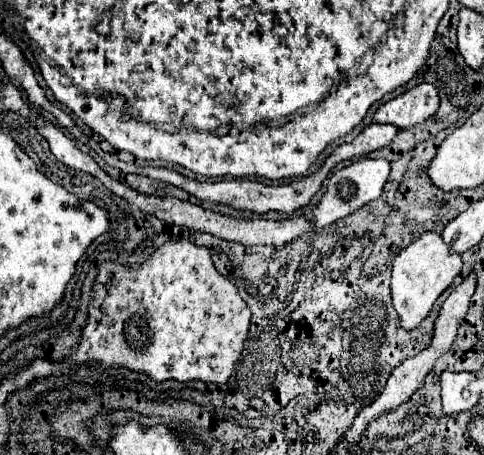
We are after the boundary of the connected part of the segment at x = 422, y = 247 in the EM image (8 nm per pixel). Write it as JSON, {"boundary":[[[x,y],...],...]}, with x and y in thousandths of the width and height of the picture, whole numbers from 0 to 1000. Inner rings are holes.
{"boundary":[[[876,510],[843,545],[826,549],[810,576],[810,668],[826,695],[826,712],[839,725],[860,721],[893,681],[901,655],[934,624],[934,615],[955,593],[950,558],[930,554],[913,519],[901,510]]]}

